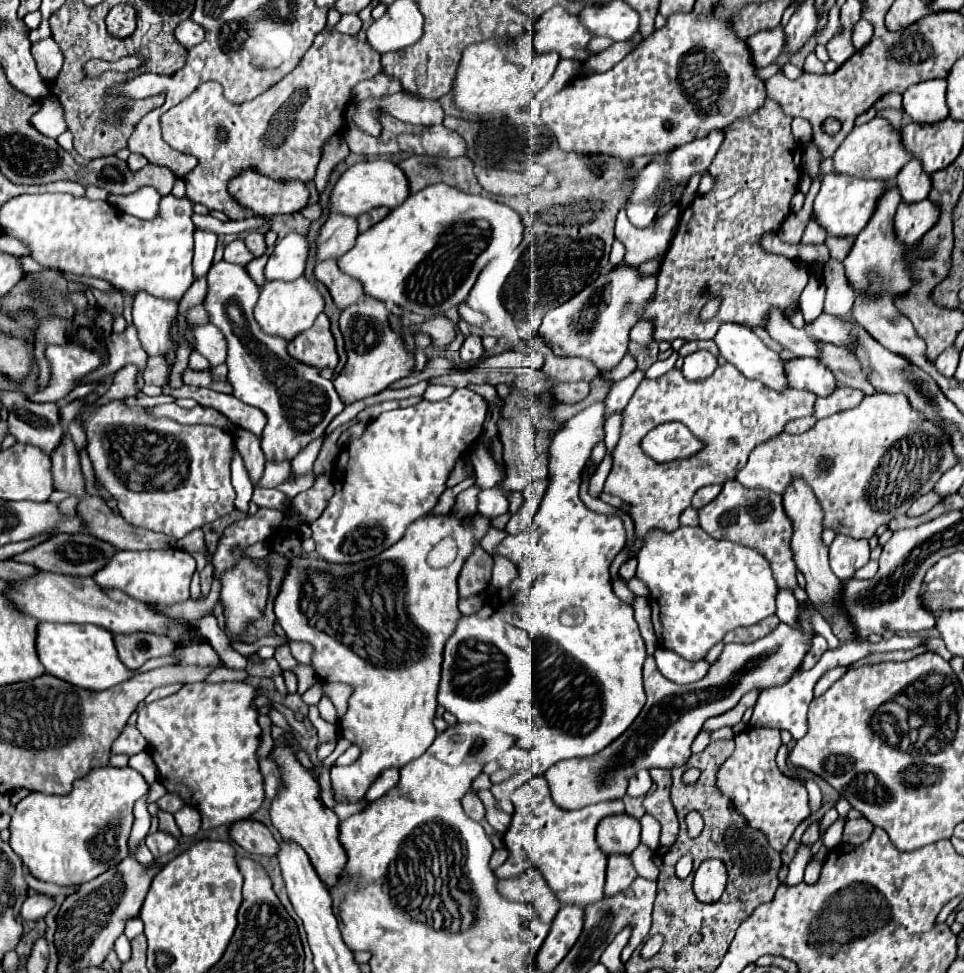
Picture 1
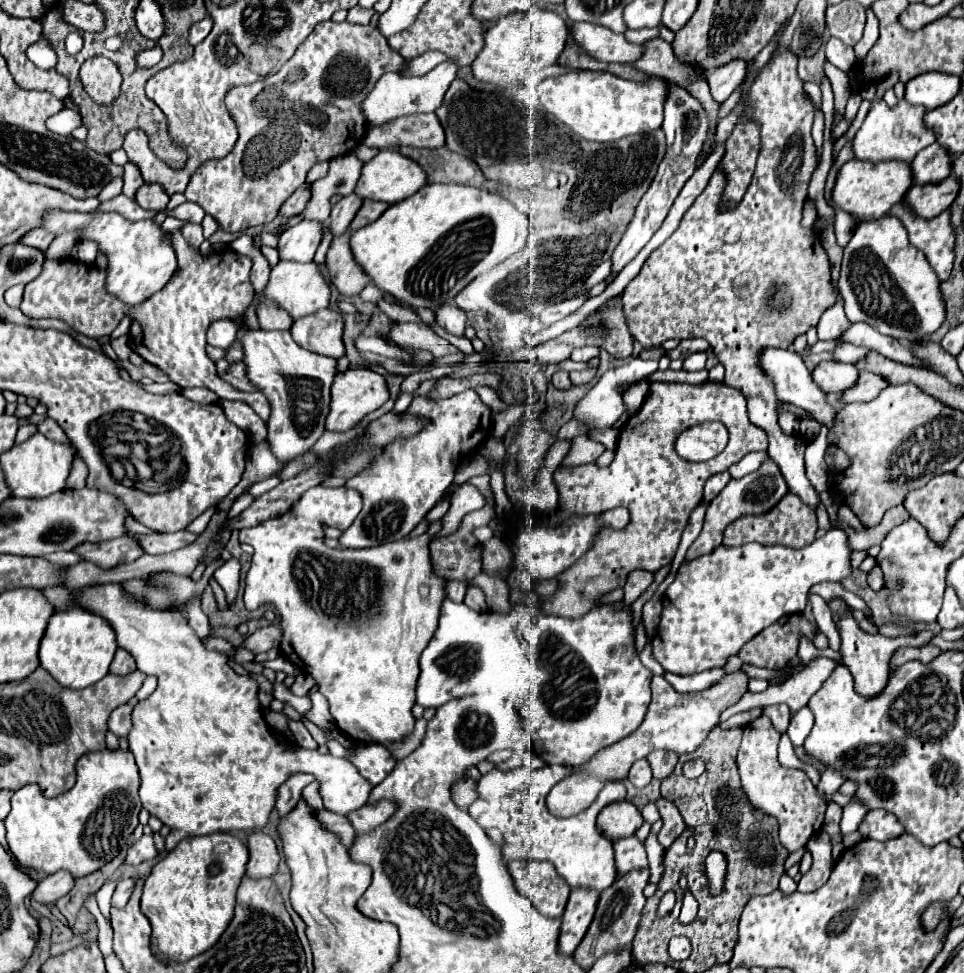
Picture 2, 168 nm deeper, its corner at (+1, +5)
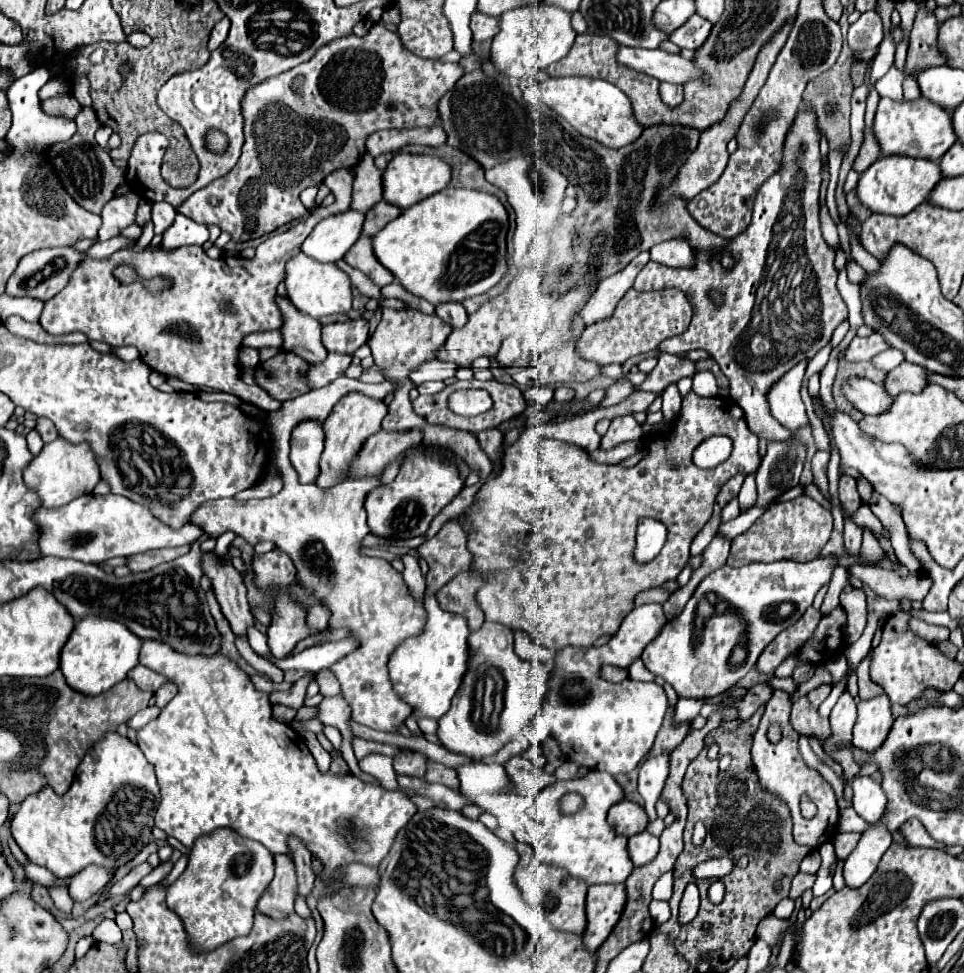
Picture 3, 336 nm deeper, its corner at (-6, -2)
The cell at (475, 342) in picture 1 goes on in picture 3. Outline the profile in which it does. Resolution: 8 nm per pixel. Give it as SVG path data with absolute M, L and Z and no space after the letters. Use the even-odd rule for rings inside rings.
M441 303L437 307L437 315L443 319L443 323L451 325L453 329L459 329L467 323L467 313L461 303Z

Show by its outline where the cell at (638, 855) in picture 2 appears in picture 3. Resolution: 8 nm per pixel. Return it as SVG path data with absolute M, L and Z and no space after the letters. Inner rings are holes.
M643 831L641 835L629 837L627 851L629 851L629 857L631 857L633 865L643 867L643 865L647 865L655 859L655 855L659 851L659 839L653 837L649 831Z

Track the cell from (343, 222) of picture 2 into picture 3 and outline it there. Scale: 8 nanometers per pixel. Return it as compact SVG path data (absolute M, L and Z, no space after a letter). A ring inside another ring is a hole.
M365 155L361 159L361 163L355 167L355 181L353 181L353 201L351 201L351 209L359 211L359 213L367 213L375 203L379 203L383 197L383 189L381 189L381 175L383 171L379 171L373 165L373 157Z

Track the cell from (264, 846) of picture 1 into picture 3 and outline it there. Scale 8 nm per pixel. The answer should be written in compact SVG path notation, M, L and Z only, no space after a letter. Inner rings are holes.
M275 855L275 877L263 891L257 909L271 917L283 917L293 911L293 899L297 889L295 865L287 855Z

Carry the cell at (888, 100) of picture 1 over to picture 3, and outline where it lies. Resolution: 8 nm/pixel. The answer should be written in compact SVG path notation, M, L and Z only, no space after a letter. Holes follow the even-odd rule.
M911 77L903 81L903 93L905 93L905 99L907 99L907 101L915 101L915 99L921 97L921 91L919 91L917 81L911 79Z

